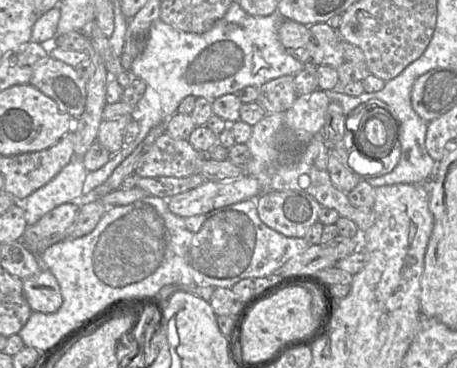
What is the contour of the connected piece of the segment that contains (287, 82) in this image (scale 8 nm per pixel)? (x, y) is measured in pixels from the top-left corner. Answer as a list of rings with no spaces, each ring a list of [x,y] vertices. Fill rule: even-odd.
[[[293,75],[273,79],[260,86],[256,102],[266,113],[285,112],[298,97],[295,91]]]

